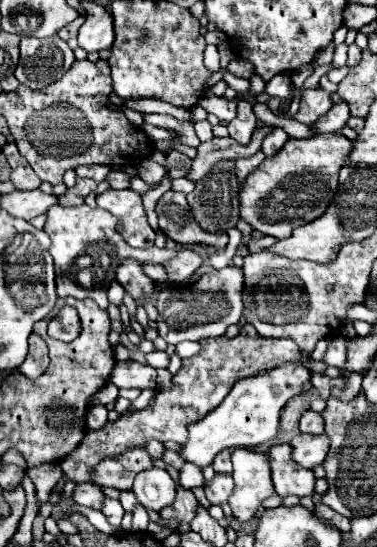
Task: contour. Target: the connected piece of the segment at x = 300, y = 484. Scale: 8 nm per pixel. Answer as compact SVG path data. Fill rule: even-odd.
M276 444L268 450L270 468L272 468L272 484L278 496L312 496L314 494L314 472L302 470L292 460L292 448L288 444Z

